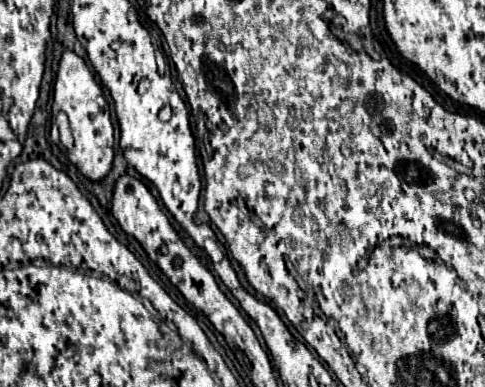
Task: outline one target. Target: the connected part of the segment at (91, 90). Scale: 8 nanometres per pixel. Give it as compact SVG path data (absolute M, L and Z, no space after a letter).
M63 50L59 60L59 70L53 86L53 114L63 110L69 116L75 146L69 152L69 160L79 168L89 180L101 180L113 164L113 124L107 100L94 73L87 68L83 58L73 50Z

